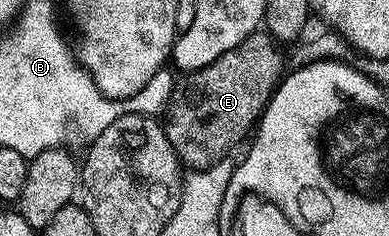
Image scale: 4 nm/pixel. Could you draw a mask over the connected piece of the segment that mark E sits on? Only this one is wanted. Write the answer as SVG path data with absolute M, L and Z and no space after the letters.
M258 29L241 42L235 49L227 49L211 65L200 67L198 71L182 74L174 82L173 92L169 98L169 106L163 112L163 126L167 141L175 149L178 159L189 169L204 169L214 167L222 162L225 155L245 134L256 128L261 114L265 112L265 106L269 104L287 71L287 55L281 52L278 40L274 39L268 31Z

